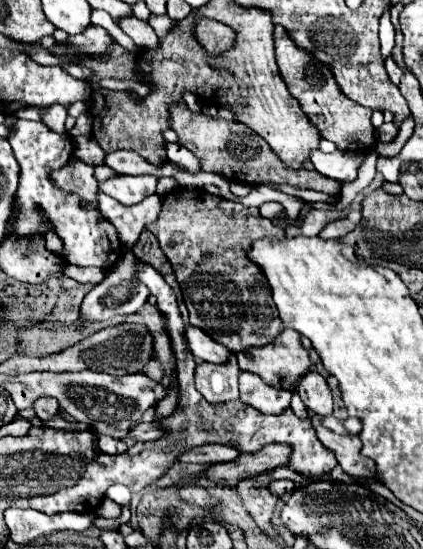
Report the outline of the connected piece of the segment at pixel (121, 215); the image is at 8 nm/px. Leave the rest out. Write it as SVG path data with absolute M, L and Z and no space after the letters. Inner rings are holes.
M99 191L99 211L103 213L103 217L107 221L113 223L121 241L129 249L139 239L141 229L159 217L161 203L163 203L163 195L153 193L153 195L145 197L143 201L139 201L137 205L127 207L127 205L121 205L113 197L107 197L105 193Z

